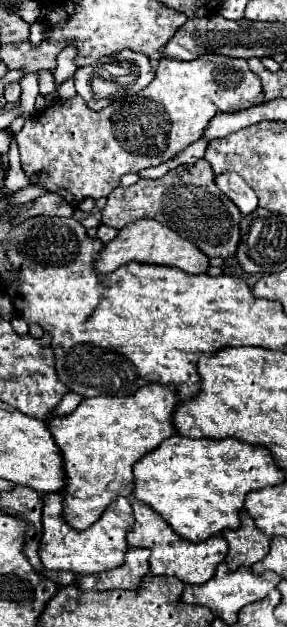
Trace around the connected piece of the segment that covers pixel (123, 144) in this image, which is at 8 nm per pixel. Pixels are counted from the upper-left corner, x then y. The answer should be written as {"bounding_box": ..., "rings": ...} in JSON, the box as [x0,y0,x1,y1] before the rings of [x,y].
{"bounding_box":[16,54,266,208],"rings":[[[206,54],[204,58],[196,58],[190,62],[184,60],[168,60],[162,58],[156,68],[156,78],[148,88],[140,94],[112,102],[108,108],[94,112],[86,106],[80,96],[72,100],[64,100],[48,106],[46,110],[32,116],[22,132],[16,134],[16,142],[20,146],[22,170],[32,178],[32,184],[46,188],[62,196],[72,208],[78,206],[84,198],[102,198],[108,196],[114,188],[120,186],[120,178],[128,172],[140,172],[150,166],[158,166],[178,152],[182,152],[192,142],[200,140],[208,122],[220,112],[240,112],[252,106],[266,102],[260,76],[254,74],[248,64],[240,58],[224,58]]]}

